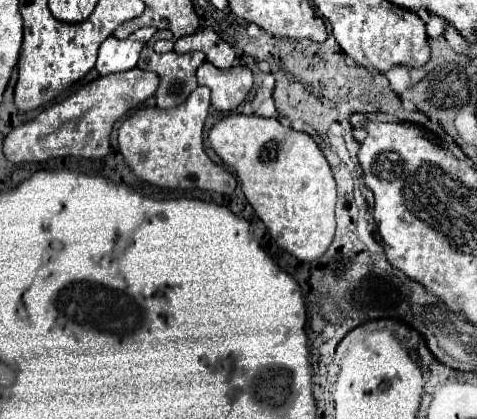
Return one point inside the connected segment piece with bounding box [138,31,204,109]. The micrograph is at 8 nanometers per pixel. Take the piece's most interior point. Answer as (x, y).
(177, 73)

